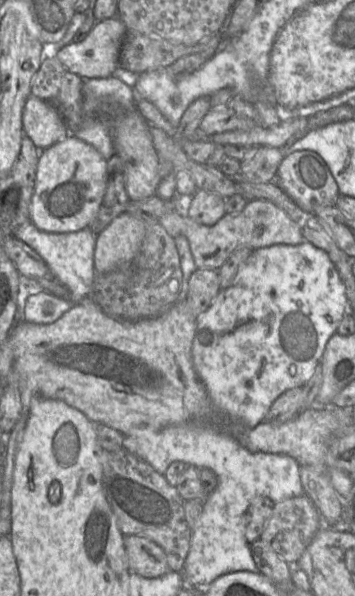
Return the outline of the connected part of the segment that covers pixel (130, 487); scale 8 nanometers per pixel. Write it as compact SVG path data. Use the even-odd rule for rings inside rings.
M124 447L117 451L101 453L103 466L103 488L106 498L116 517L117 526L123 535L140 535L157 543L165 552L170 571L182 572L191 546L192 528L189 527L184 510L185 500L179 495L164 475L158 473L149 463L131 454Z

